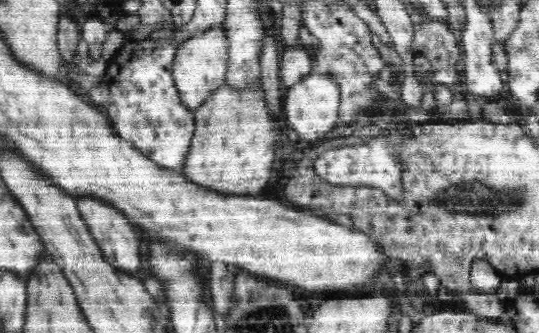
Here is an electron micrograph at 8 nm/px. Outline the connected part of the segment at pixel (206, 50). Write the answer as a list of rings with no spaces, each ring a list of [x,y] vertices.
[[[221,25],[213,26],[193,34],[190,39],[179,44],[172,66],[172,75],[184,107],[195,110],[204,104],[208,96],[226,85],[229,41]]]

